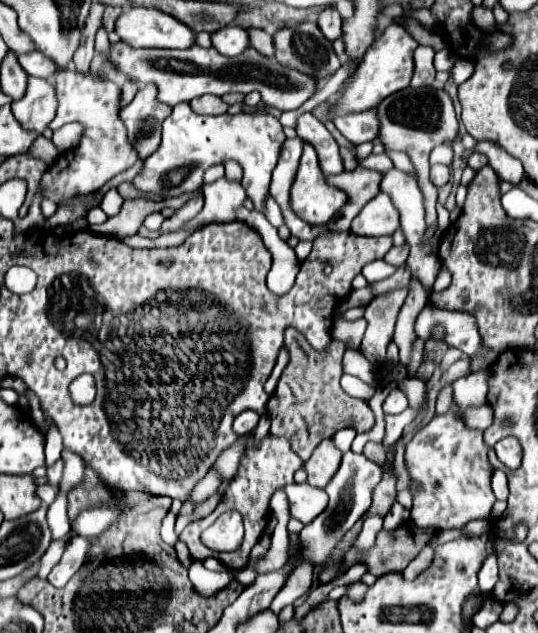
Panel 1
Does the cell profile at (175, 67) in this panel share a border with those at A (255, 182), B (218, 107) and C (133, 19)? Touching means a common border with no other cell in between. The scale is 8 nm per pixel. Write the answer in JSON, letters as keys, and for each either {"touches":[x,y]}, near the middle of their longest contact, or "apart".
{"A":{"touches":[180,103]},"B":{"touches":[205,94]},"C":{"touches":[155,47]}}

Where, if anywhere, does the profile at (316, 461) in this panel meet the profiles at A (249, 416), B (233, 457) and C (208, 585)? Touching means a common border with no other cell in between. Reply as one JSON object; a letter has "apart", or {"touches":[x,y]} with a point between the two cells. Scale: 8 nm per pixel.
{"A":"apart","B":"apart","C":"apart"}

